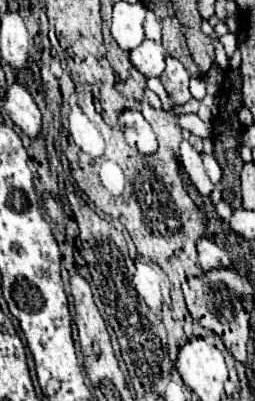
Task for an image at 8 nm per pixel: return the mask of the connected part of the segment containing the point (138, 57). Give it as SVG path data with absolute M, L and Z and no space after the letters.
M146 39L130 51L130 61L144 77L160 77L164 71L164 49L160 43Z

